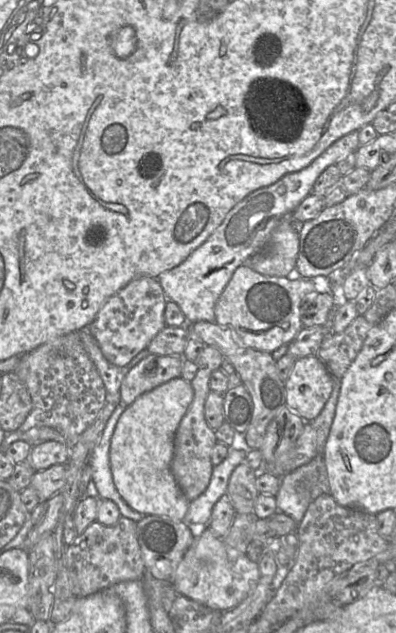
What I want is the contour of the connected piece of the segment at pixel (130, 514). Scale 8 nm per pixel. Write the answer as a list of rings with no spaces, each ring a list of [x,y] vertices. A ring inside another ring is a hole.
[[[120,401],[108,419],[101,438],[94,448],[91,461],[92,480],[95,483],[99,498],[113,501],[118,506],[121,516],[127,517],[137,523],[145,515],[132,509],[120,496],[113,481],[109,459],[111,438],[116,424],[126,407],[127,405],[123,401]]]

